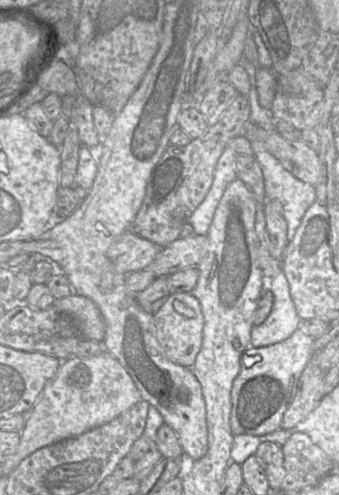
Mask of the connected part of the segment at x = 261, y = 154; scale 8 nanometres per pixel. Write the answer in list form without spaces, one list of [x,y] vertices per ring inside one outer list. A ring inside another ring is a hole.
[[[252,142],[254,157],[258,161],[265,185],[267,200],[277,200],[287,223],[287,239],[293,239],[303,216],[316,199],[315,186],[305,183],[290,172],[269,153],[263,142]]]

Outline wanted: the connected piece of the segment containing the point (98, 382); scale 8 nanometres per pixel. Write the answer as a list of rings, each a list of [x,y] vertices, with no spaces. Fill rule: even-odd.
[[[103,351],[93,357],[71,357],[62,360],[58,371],[45,384],[38,400],[27,413],[25,424],[20,431],[20,442],[16,452],[1,463],[4,475],[9,476],[24,458],[36,450],[102,426],[141,400],[141,395],[132,377],[110,353]]]

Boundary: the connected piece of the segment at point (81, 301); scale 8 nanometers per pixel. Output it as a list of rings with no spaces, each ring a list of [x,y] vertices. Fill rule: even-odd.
[[[73,293],[55,300],[54,306],[73,319],[79,333],[87,339],[103,342],[106,325],[103,316],[90,299]]]

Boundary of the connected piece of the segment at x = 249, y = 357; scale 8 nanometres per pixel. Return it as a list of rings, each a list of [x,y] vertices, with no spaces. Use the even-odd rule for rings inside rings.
[[[297,329],[286,340],[265,347],[249,347],[241,357],[241,369],[231,389],[230,426],[234,436],[262,436],[280,428],[300,376],[313,356],[315,338]]]

